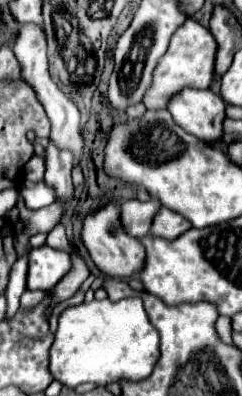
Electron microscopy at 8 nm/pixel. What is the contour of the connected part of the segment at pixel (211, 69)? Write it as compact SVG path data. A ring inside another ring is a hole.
M189 17L189 21L185 21L185 25L181 25L173 33L169 49L161 57L161 61L155 69L153 87L147 91L143 105L147 109L163 109L167 105L169 97L175 95L183 87L197 87L197 89L209 87L215 77L215 59L217 59L215 55L217 55L217 41L211 35L211 31L207 27L203 27L199 21L195 21L193 17Z

